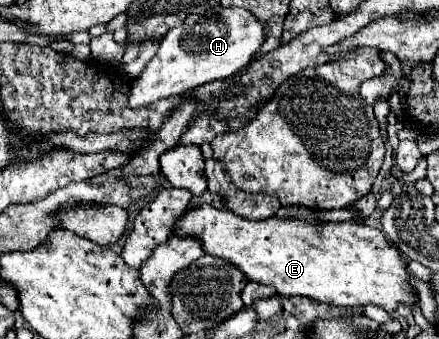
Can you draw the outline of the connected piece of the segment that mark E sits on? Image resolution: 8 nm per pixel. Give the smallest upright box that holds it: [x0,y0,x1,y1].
[176,204,418,312]

